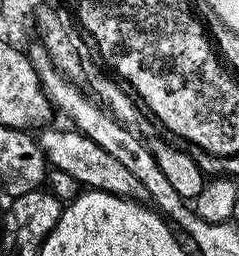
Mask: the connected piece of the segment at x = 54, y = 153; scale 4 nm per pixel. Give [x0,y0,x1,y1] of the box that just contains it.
[37,127,150,202]

